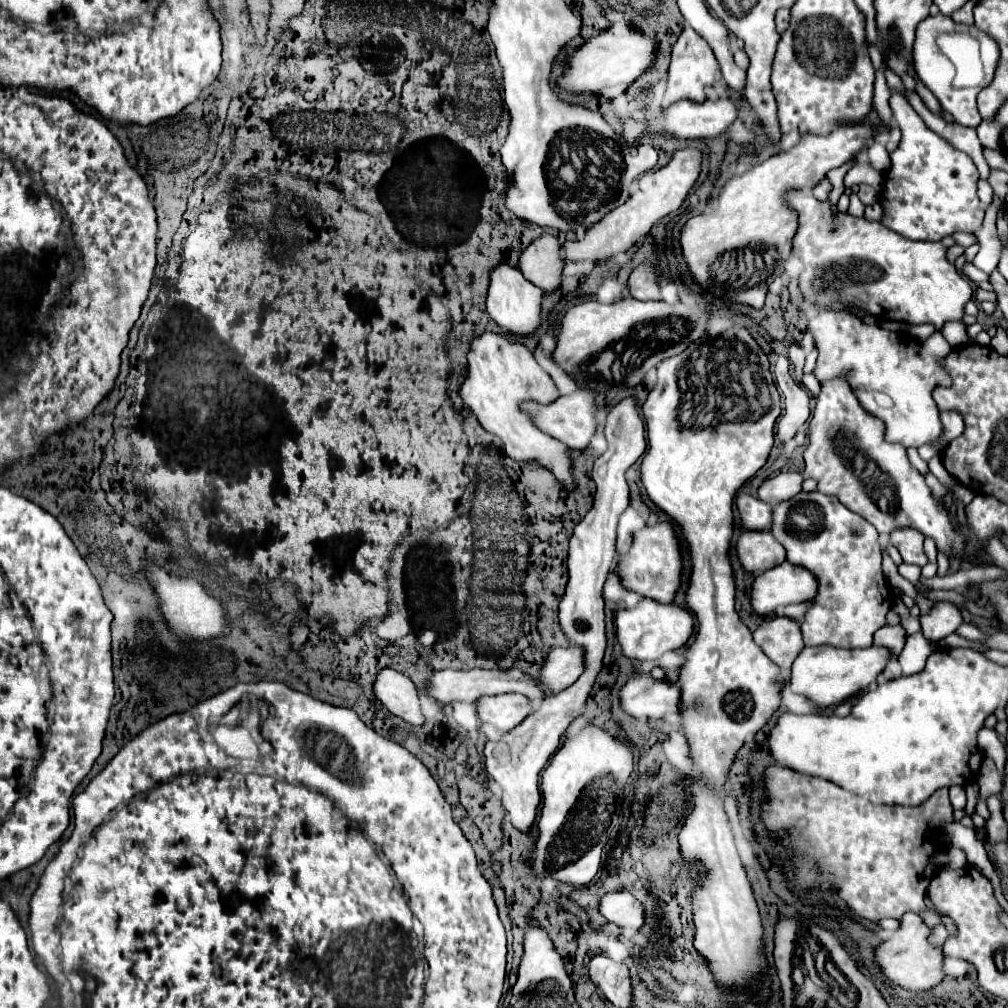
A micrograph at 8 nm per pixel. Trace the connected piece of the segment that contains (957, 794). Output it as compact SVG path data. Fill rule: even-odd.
M961 786L949 788L949 796L951 796L951 804L953 804L955 810L963 810L963 808L965 808L967 798L965 798L965 790L963 790Z

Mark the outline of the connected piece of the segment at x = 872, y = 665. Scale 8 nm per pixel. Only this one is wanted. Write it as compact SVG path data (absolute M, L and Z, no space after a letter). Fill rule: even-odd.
M831 646L803 648L793 662L789 688L795 694L807 696L819 708L829 708L831 704L841 704L847 698L865 690L869 684L877 682L877 676L885 670L889 660L891 652L887 648L875 648L875 646L865 650L843 650Z

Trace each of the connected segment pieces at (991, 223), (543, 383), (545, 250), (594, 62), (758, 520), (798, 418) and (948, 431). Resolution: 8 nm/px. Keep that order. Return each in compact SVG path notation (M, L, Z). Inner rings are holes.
M995 196L993 204L985 212L983 228L975 234L979 238L979 252L973 260L973 264L987 274L991 274L997 268L999 256L1001 256L1001 250L1003 250L1003 244L999 242L999 236L997 236L997 230L995 230L995 218L997 218L997 206L999 204L1003 204L1003 202Z
M485 332L471 342L471 350L467 354L467 378L459 390L463 402L477 416L481 426L501 438L501 450L505 456L517 460L521 466L535 462L541 468L547 468L567 492L575 490L573 482L573 462L571 448L563 442L547 436L543 430L535 426L527 412L521 412L521 404L533 400L537 404L551 404L561 394L551 380L551 376L537 364L533 354L519 342L509 342L499 334Z
M545 234L529 248L525 248L519 258L519 270L523 272L523 276L547 294L553 294L561 286L565 262L561 260L559 250L561 246L557 238Z
M619 28L607 30L591 38L577 52L573 52L569 60L569 70L563 78L559 78L559 86L565 92L573 92L573 94L599 92L601 88L613 88L619 94L623 94L643 72L647 72L653 66L657 50L659 50L657 40L637 30L619 30ZM601 64L607 64L607 66L601 66ZM645 64L651 64L651 66L645 66Z
M747 482L745 486L748 487L742 489L737 494L737 500L735 500L737 510L739 510L739 516L741 516L741 522L743 522L743 528L745 530L765 530L765 528L769 528L771 526L771 520L773 520L773 506L767 504L767 502L763 502L757 494L753 494L750 491L751 482Z
M779 356L775 366L775 380L785 396L785 412L777 422L777 436L781 442L789 442L809 418L811 396L805 386L793 378L787 356Z
M943 412L941 414L941 422L943 422L943 428L945 428L945 432L943 432L943 436L941 436L941 444L947 444L951 438L957 438L959 434L961 434L961 430L965 428L965 424L963 424L963 414L959 414L959 412Z

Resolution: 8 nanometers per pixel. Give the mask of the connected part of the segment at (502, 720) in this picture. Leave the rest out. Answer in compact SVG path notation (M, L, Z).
M521 694L483 696L475 704L477 704L479 718L501 732L515 728L531 714L531 700Z

